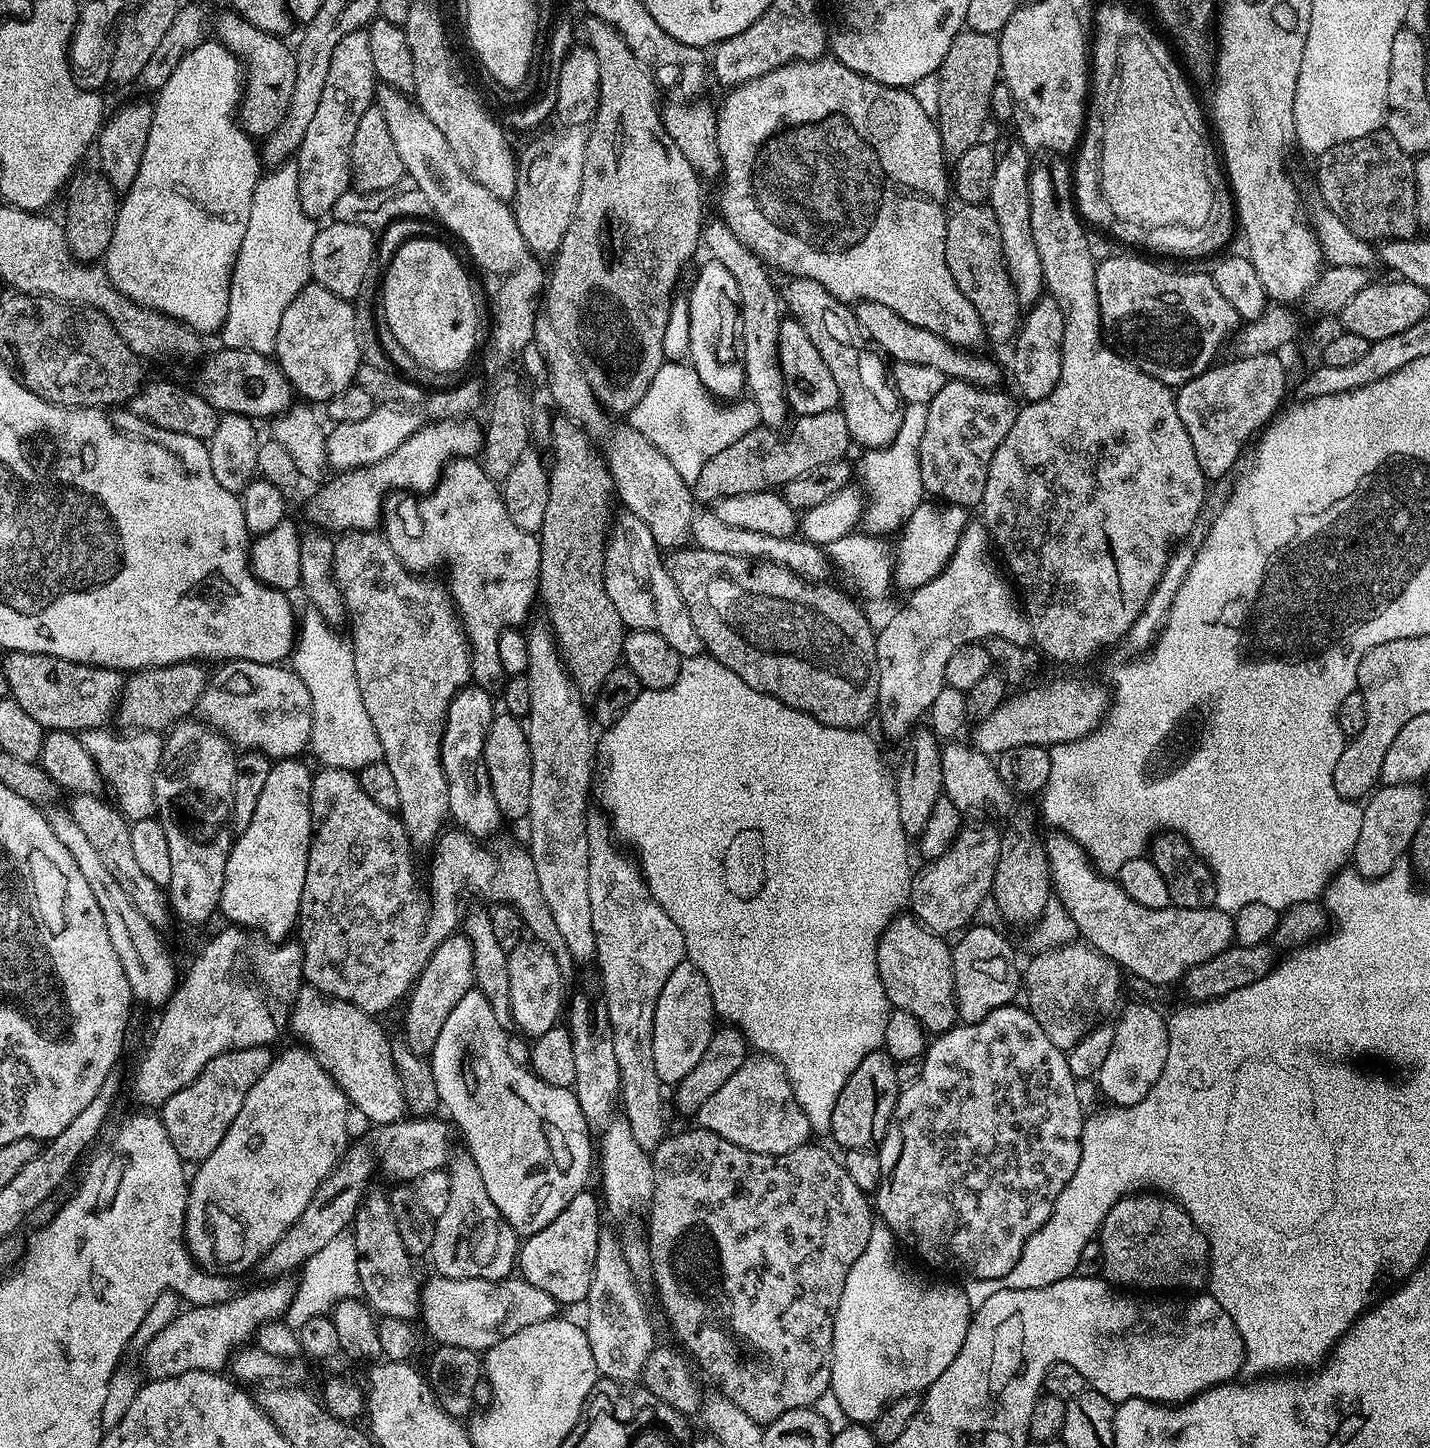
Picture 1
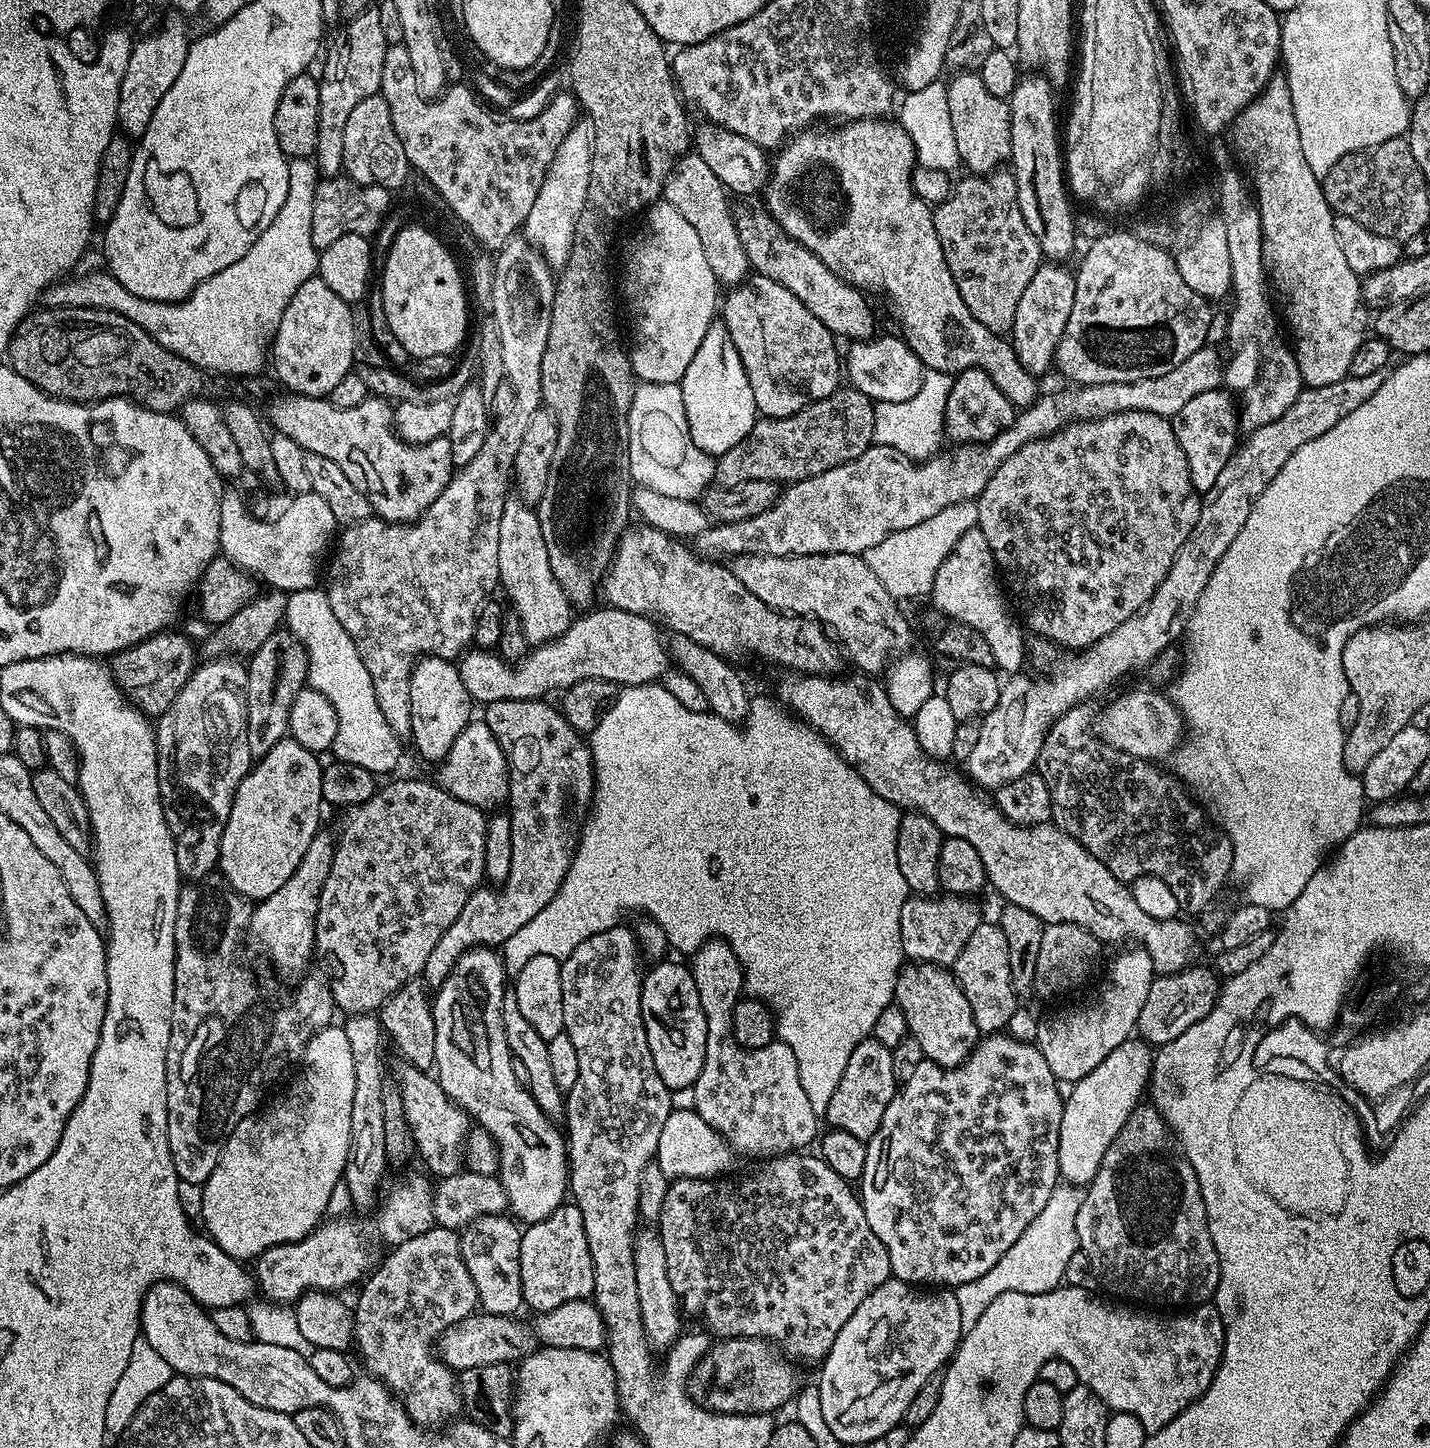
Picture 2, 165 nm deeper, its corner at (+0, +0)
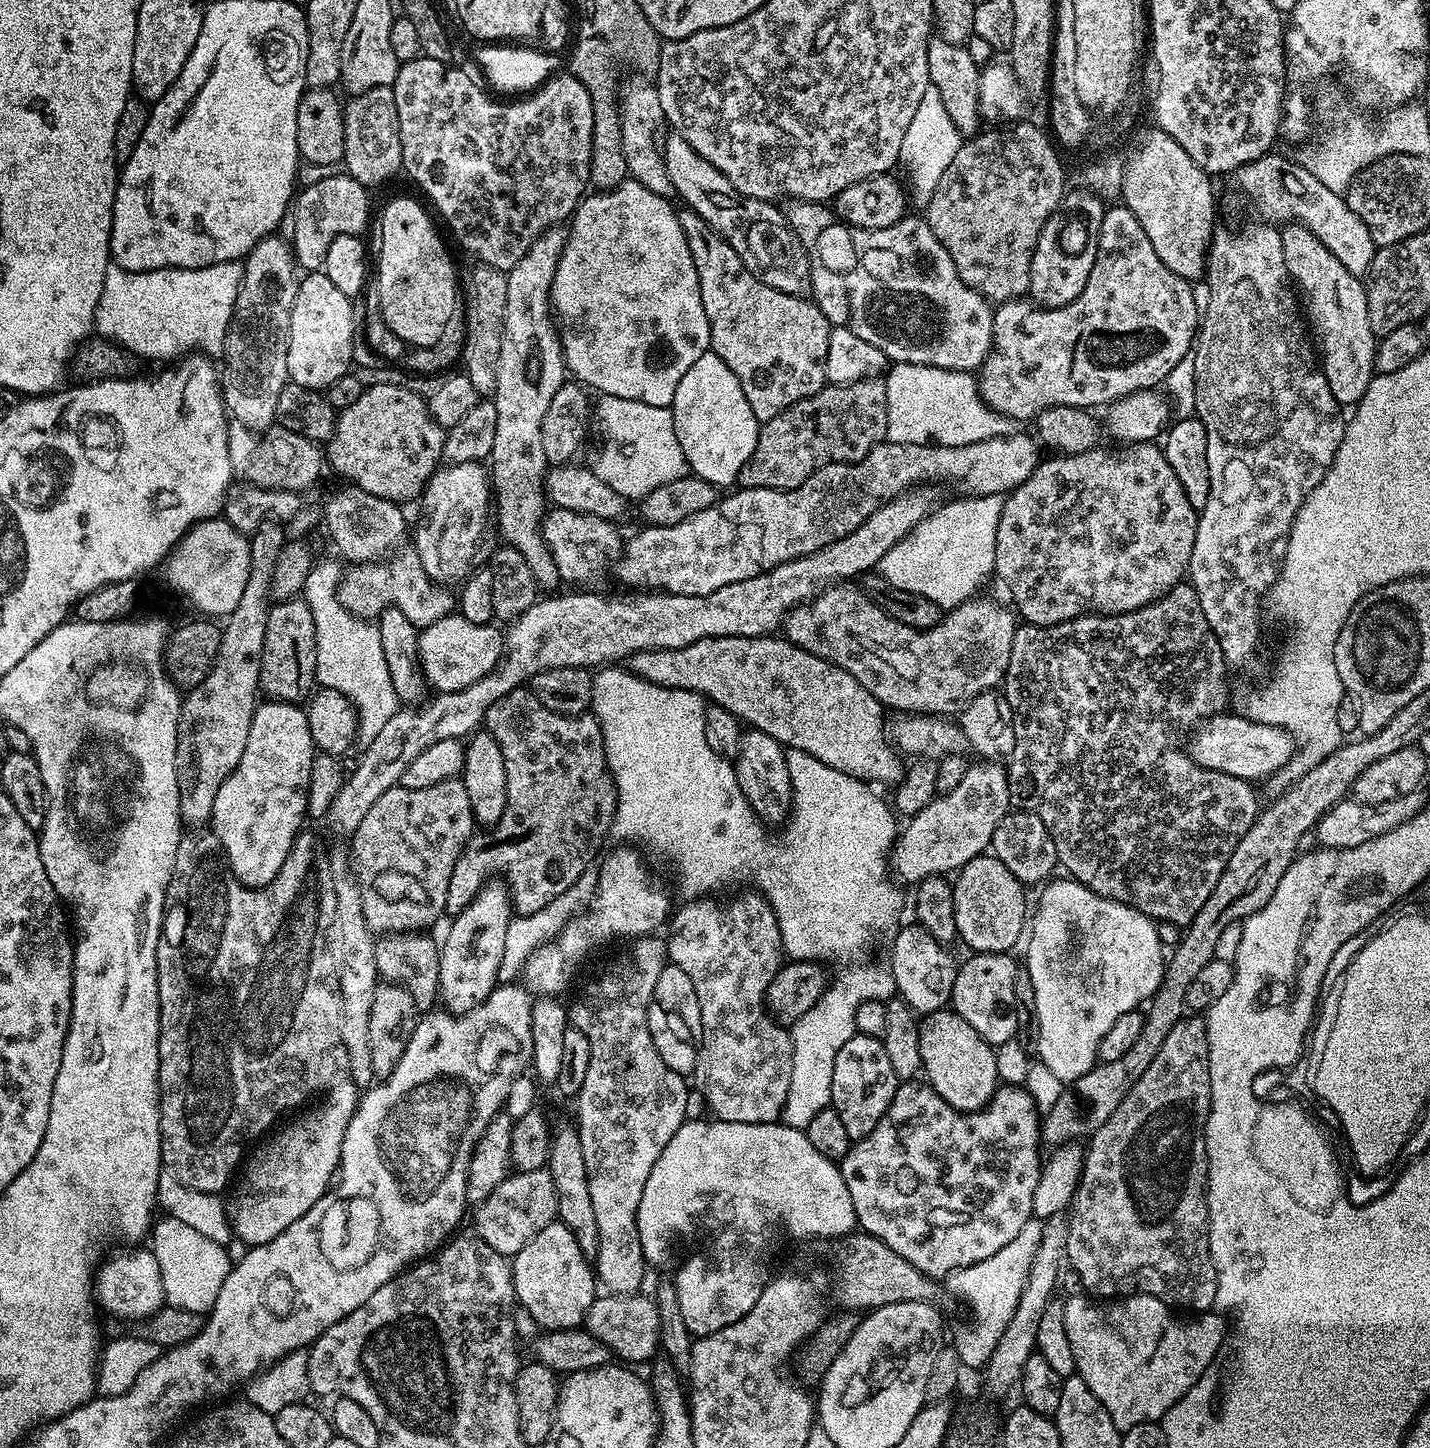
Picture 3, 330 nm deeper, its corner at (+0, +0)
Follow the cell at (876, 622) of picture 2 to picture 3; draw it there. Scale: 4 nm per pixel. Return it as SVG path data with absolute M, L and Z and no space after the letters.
M837 582L825 588L815 600L793 608L784 618L782 632L792 644L858 678L887 709L894 708L904 714L950 716L959 713L978 694L993 691L1008 670L1017 617L1010 608L980 599L973 598L949 609L939 623L920 631L890 618L855 583Z

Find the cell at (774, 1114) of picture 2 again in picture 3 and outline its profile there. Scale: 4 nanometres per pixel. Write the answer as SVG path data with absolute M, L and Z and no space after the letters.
M744 890L741 896L736 896L733 900L716 900L720 898L692 898L684 905L675 909L674 915L671 917L670 923L667 925L666 947L668 949L668 960L674 966L678 966L678 970L682 970L686 974L686 978L690 978L690 982L694 986L694 994L698 996L698 1010L700 1011L700 1021L702 1022L702 1034L700 1035L700 1043L696 1050L696 1071L694 1079L696 1079L696 1088L704 1095L704 1100L708 1103L708 1108L713 1117L726 1122L746 1122L747 1124L774 1124L777 1123L784 1115L784 1103L786 1102L786 1094L790 1090L790 1078L792 1077L792 1038L789 1029L783 1024L779 1024L768 1011L764 996L768 993L770 982L774 978L774 974L782 966L782 949L780 947L780 927L776 921L768 900L761 896L755 890Z

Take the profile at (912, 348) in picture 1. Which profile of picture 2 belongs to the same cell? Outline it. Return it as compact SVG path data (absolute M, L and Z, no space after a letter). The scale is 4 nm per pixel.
M766 210L739 213L736 216L736 229L738 238L742 240L742 250L746 250L749 265L759 275L768 276L774 282L786 286L786 290L790 290L790 294L794 294L794 298L798 298L798 302L802 302L802 306L806 306L806 310L810 310L810 314L814 314L814 318L818 318L818 322L822 322L822 326L826 326L826 330L830 330L833 336L837 338L845 336L845 341L848 342L872 339L874 329L872 329L872 308L868 305L869 297L861 289L838 279L835 272L831 272L813 252L806 250L806 246L787 236L782 226L778 226L778 222Z

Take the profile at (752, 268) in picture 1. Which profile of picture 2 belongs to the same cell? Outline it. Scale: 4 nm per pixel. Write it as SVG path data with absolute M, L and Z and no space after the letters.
M685 154L672 167L662 196L670 206L674 206L674 210L678 210L678 214L682 214L682 218L686 218L686 222L690 222L690 226L694 226L702 242L706 262L710 262L710 270L714 270L717 281L727 286L743 284L749 275L750 265L746 250L742 250L742 240L738 238L736 216L728 205L729 193L714 170L710 170L698 154Z

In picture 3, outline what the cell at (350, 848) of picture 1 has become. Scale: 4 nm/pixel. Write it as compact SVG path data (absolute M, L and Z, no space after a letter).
M460 778L438 782L422 790L397 786L386 790L386 794L382 794L382 798L378 798L378 802L370 806L366 818L362 818L362 826L358 826L358 830L350 838L350 863L362 890L364 920L373 933L431 929L431 924L448 908L450 874L454 874L454 862L458 862L466 845L473 839L472 828L474 829L474 821L470 798L466 795L466 786Z

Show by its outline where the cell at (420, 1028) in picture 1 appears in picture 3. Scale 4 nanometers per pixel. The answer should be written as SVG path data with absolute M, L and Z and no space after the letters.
M521 686L510 694L506 694L506 698L498 698L498 702L494 702L494 706L490 706L490 710L486 710L483 727L494 738L494 742L498 742L498 747L502 750L502 758L506 762L506 810L502 810L500 821L491 830L485 831L484 837L480 841L477 839L471 846L465 847L458 862L454 862L454 874L450 874L448 908L452 910L465 908L479 894L481 888L493 878L499 877L496 875L501 872L505 876L503 879L506 881L506 887L511 895L515 915L527 918L530 914L543 912L546 906L550 906L550 902L554 902L554 898L558 898L558 894L570 890L570 886L574 886L578 882L578 878L589 871L588 863L591 862L592 855L603 846L604 835L607 837L612 831L612 819L616 817L616 784L612 780L606 762L600 723L591 714L563 716L554 710L546 710L546 706L542 706L542 702L538 702L538 698L534 698L531 690Z

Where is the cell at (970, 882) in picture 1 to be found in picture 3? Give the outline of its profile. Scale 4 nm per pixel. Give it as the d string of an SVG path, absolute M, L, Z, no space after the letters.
M912 922L909 928L902 928L891 937L893 940L890 971L899 999L906 1001L908 1007L917 1014L947 1009L952 998L958 960L948 953L949 949L945 945L939 944L926 929L921 928L919 923Z

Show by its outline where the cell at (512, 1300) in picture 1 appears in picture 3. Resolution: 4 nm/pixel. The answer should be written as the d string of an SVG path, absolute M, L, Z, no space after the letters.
M597 1295L595 1302L588 1308L586 1317L587 1332L605 1344L613 1357L621 1356L616 1358L632 1366L637 1366L643 1360L651 1361L661 1347L658 1306L651 1295L636 1295Z

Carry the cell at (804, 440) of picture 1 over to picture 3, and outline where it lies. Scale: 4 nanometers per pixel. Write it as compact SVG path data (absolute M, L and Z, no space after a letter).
M880 378L859 380L853 384L825 386L811 400L800 400L773 420L763 421L758 446L742 466L738 481L740 488L797 488L810 474L822 470L827 464L854 464L874 446L886 440L886 386Z

